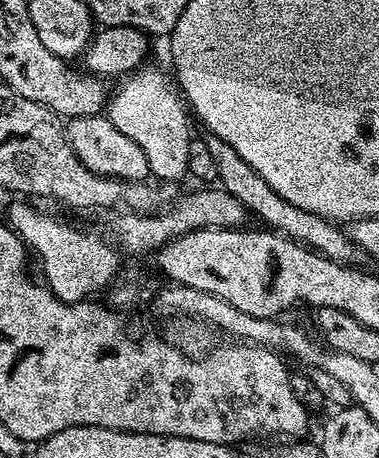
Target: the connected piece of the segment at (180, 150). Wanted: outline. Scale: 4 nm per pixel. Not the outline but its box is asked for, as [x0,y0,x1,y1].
[108,66,191,182]

